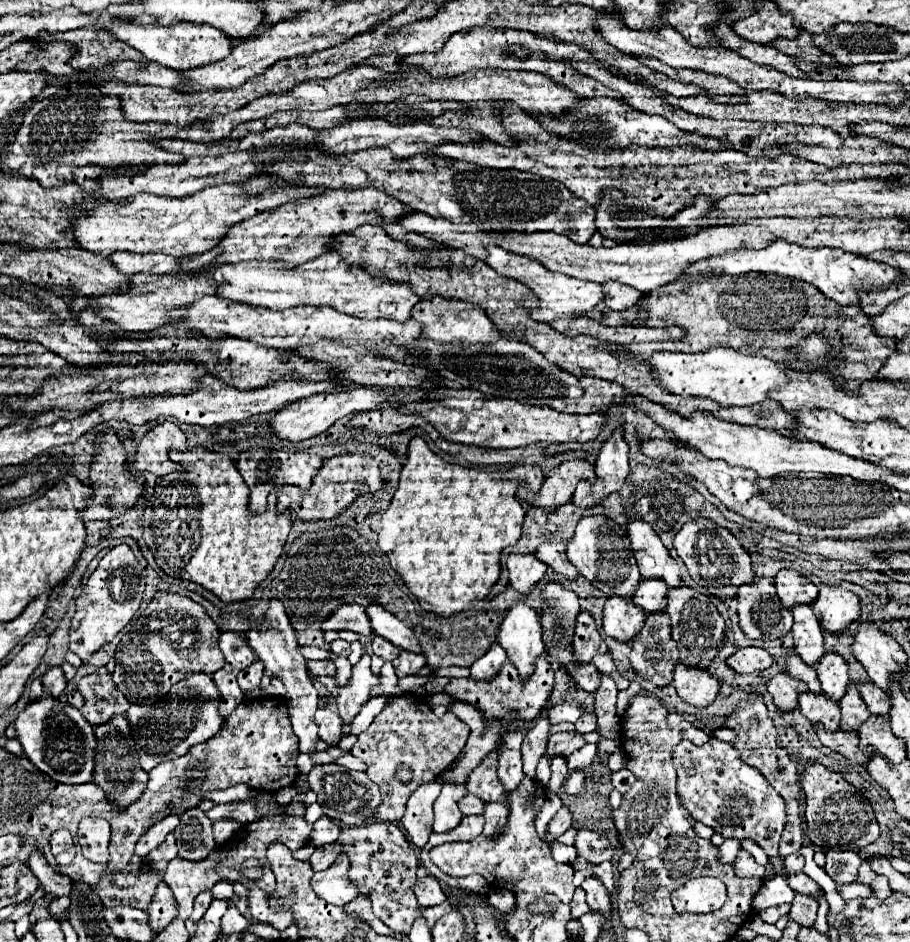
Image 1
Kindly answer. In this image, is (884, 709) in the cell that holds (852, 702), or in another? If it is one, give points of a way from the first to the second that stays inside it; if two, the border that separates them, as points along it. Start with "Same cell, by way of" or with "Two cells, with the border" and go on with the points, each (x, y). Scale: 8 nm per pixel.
Two cells, with the border (858, 686), (858, 691), (860, 692), (860, 695), (862, 696), (864, 703), (866, 703), (866, 707), (868, 708), (868, 711), (870, 711), (871, 715)

